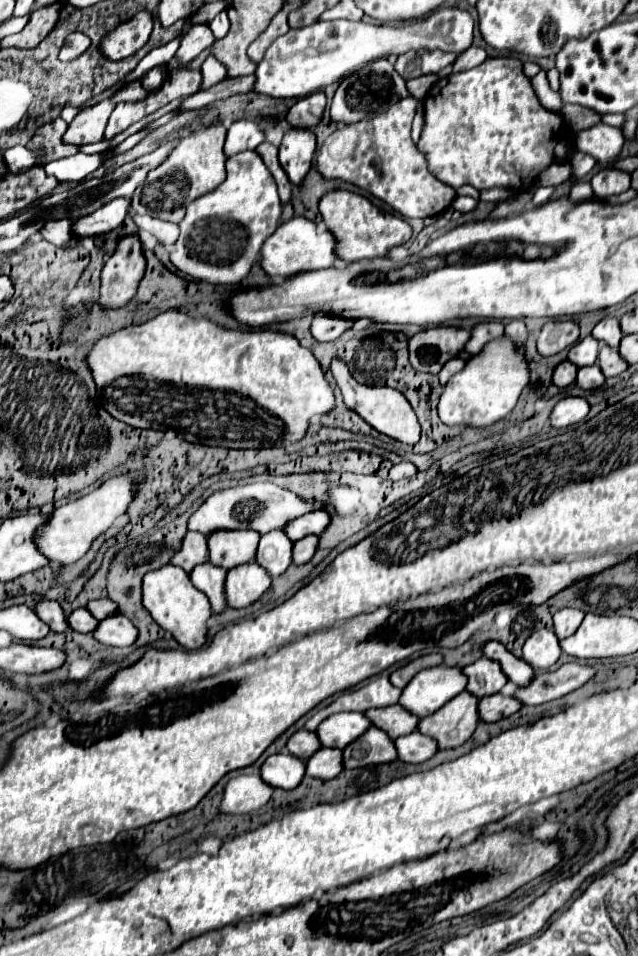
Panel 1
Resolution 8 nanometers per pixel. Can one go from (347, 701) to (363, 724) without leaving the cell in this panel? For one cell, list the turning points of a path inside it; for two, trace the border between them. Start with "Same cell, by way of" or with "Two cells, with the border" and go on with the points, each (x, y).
Two cells, with the border (316, 731), (317, 727), (324, 720), (326, 720), (326, 718), (329, 718), (334, 714), (353, 711), (364, 713)

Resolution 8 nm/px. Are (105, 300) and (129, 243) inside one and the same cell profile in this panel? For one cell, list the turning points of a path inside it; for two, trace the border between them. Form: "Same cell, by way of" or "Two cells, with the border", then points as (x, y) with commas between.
Same cell, by way of (117, 287), (121, 260)

